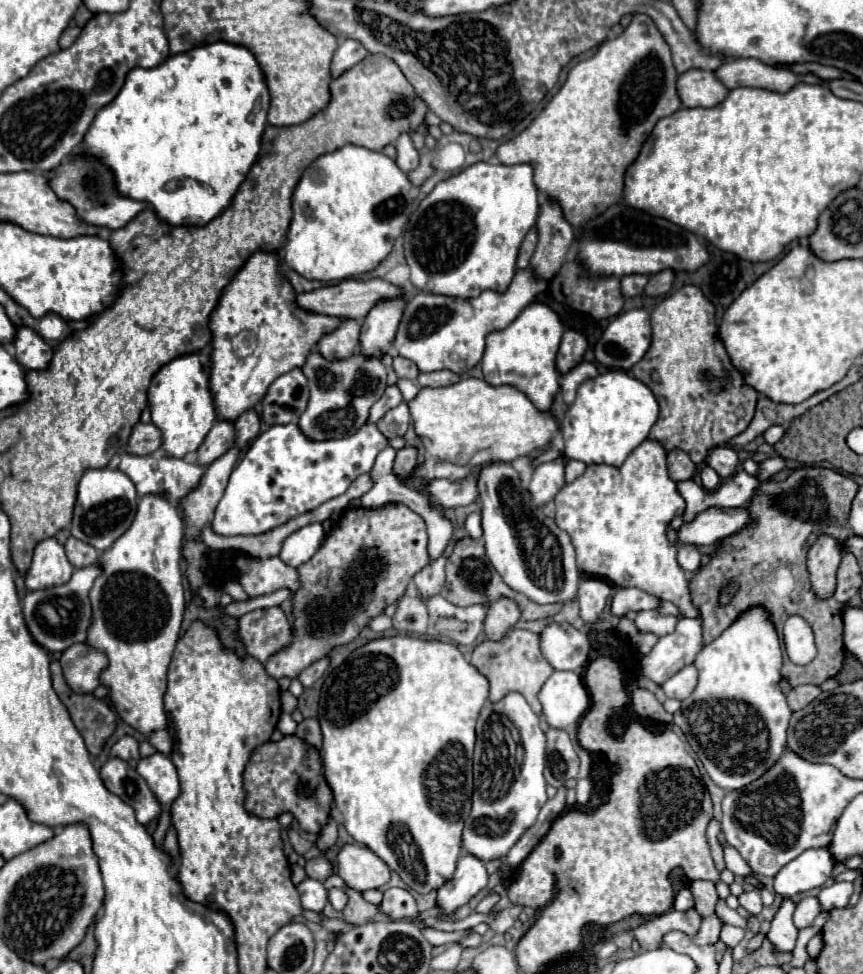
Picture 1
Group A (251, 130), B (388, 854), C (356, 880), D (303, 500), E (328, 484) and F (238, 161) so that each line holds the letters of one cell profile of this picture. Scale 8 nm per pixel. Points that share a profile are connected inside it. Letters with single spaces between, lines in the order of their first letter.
A F
B
C
D E

